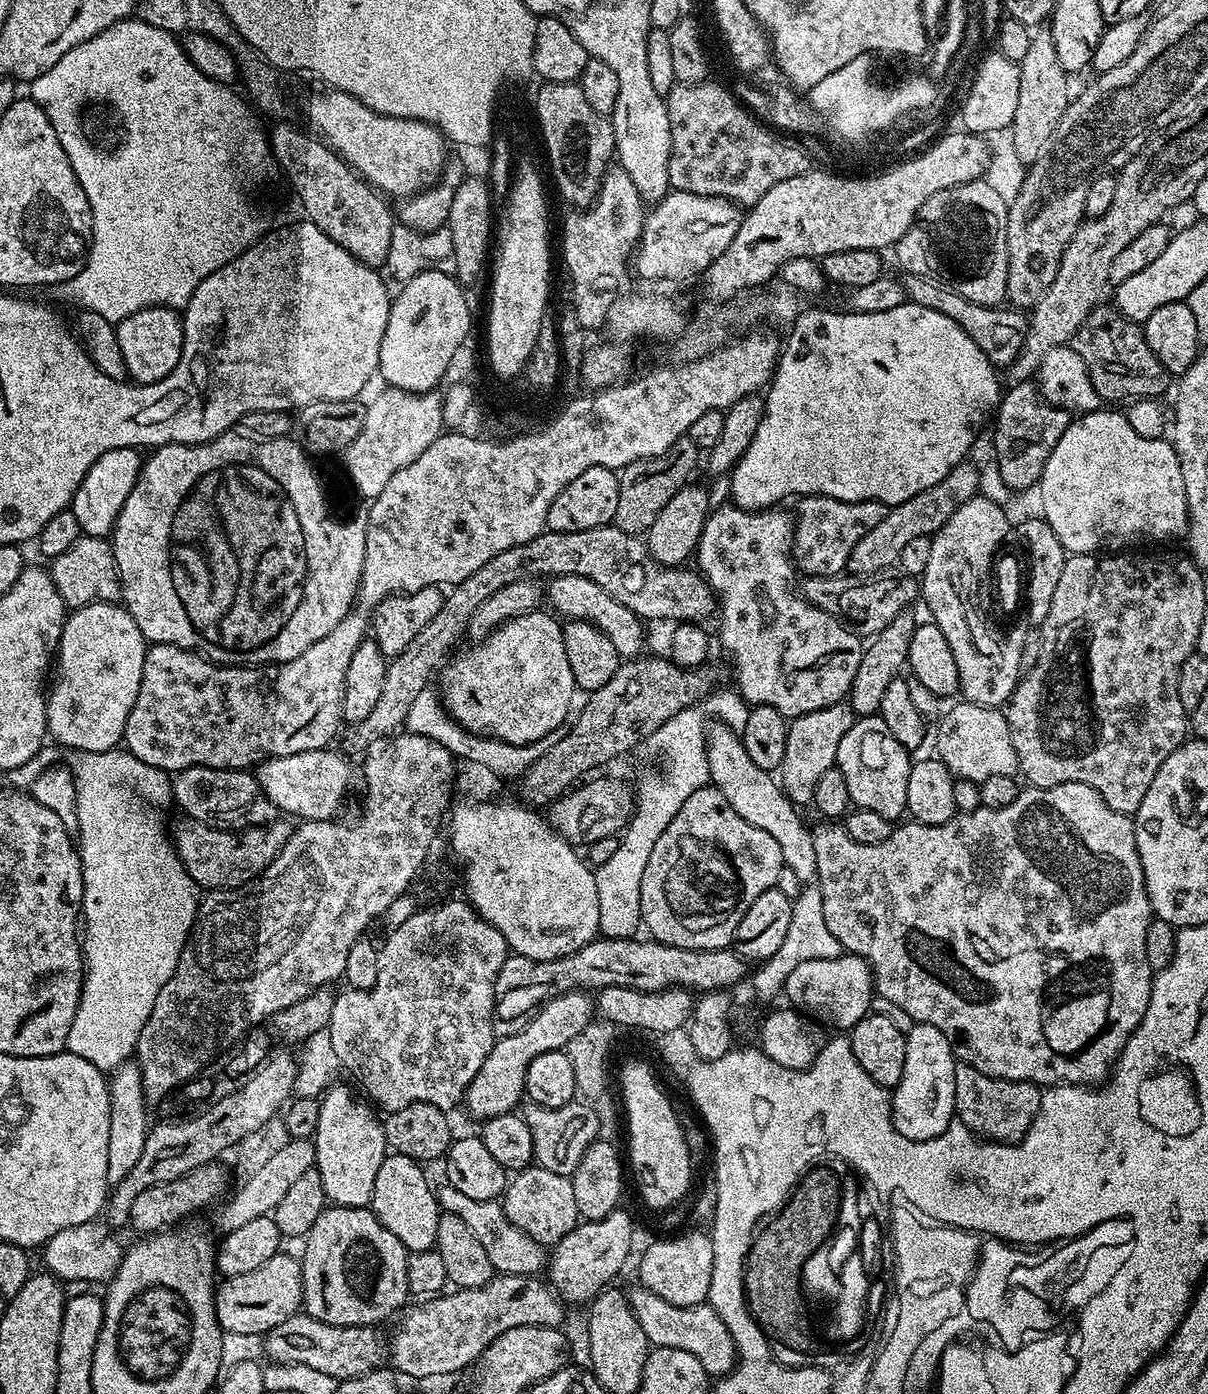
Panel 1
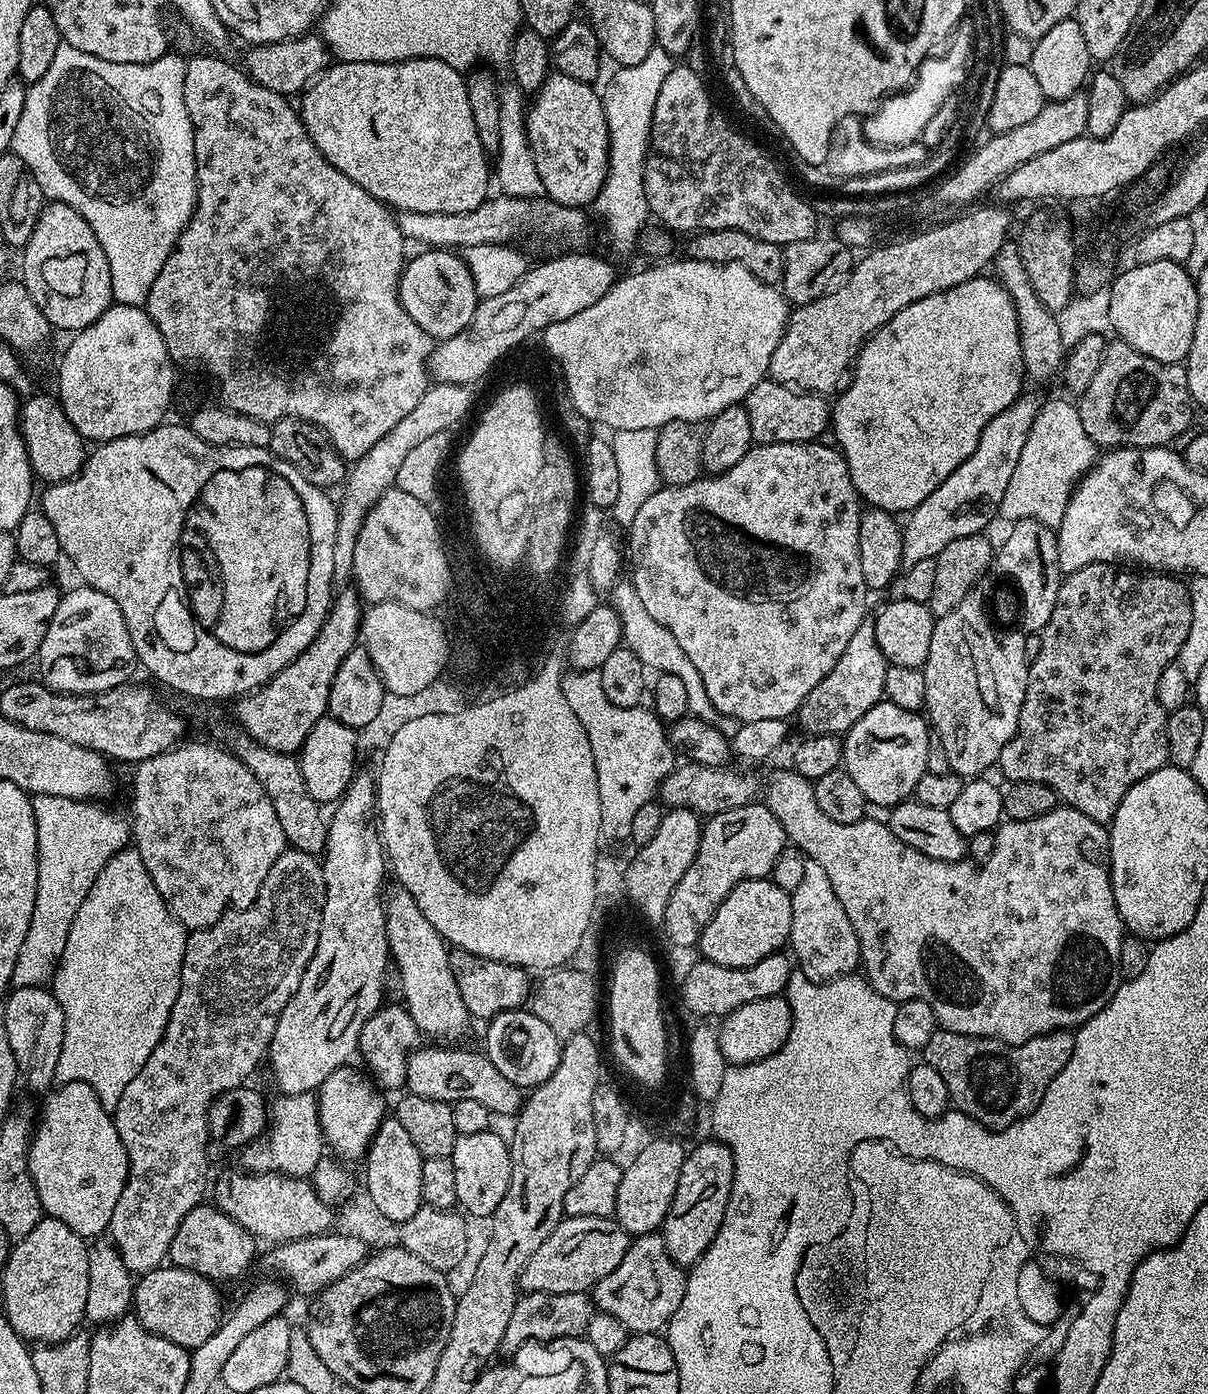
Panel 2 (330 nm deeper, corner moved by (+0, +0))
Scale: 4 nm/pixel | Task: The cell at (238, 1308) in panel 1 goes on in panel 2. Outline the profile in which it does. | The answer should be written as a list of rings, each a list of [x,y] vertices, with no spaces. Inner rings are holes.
[[[161,1266],[135,1281],[134,1315],[146,1330],[191,1350],[202,1346],[221,1326],[220,1292],[216,1288],[219,1287],[213,1281],[190,1270]]]

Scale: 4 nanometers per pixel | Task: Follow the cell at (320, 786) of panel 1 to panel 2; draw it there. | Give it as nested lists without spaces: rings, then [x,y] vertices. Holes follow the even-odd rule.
[[[401,886],[394,888],[392,893],[387,893],[384,902],[384,917],[386,918],[388,950],[394,966],[400,971],[400,992],[403,1003],[425,1037],[437,1036],[440,1039],[437,1041],[440,1042],[456,1042],[452,1040],[458,1039],[467,1030],[470,1017],[462,1002],[462,994],[458,994],[458,982],[454,982],[454,974],[450,974],[449,945],[444,937],[438,934],[438,930],[430,926],[426,914],[418,910],[418,902],[414,902],[414,898],[407,889]]]

